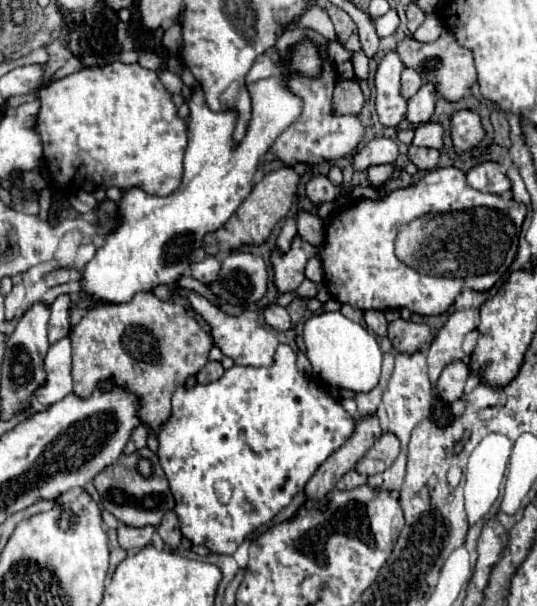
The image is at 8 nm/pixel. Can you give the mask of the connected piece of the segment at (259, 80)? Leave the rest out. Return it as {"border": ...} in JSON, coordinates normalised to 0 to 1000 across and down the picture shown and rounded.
{"border":[[[564,64],[557,74],[549,74],[542,81],[538,94],[527,101],[520,97],[520,91],[516,94],[512,91],[516,91],[516,84],[512,84],[512,78],[505,78],[501,84],[482,91],[482,97],[475,97],[464,120],[456,124],[456,144],[467,157],[467,196],[464,196],[456,226],[449,229],[445,239],[434,239],[441,183],[434,183],[434,180],[408,183],[408,186],[393,183],[382,170],[374,144],[367,137],[359,140],[356,163],[352,163],[352,203],[348,203],[352,239],[348,239],[348,252],[345,252],[345,282],[341,282],[337,305],[307,325],[277,322],[263,309],[225,312],[225,318],[229,318],[225,332],[222,332],[225,368],[214,381],[207,381],[196,391],[196,401],[181,411],[177,424],[158,437],[151,460],[147,460],[155,483],[162,483],[173,497],[233,500],[233,497],[244,497],[244,490],[251,483],[263,483],[263,480],[281,483],[292,470],[322,474],[333,464],[333,454],[341,454],[341,447],[356,437],[356,427],[363,427],[363,414],[374,408],[382,384],[408,378],[430,358],[430,351],[445,342],[445,335],[467,318],[471,295],[479,289],[486,262],[497,256],[497,249],[505,246],[512,229],[549,196],[557,196],[561,180],[564,180],[564,167],[534,144],[538,124],[549,117],[553,124],[587,130],[601,120],[601,104],[605,104],[605,94],[594,87],[590,74],[575,64]]]}

